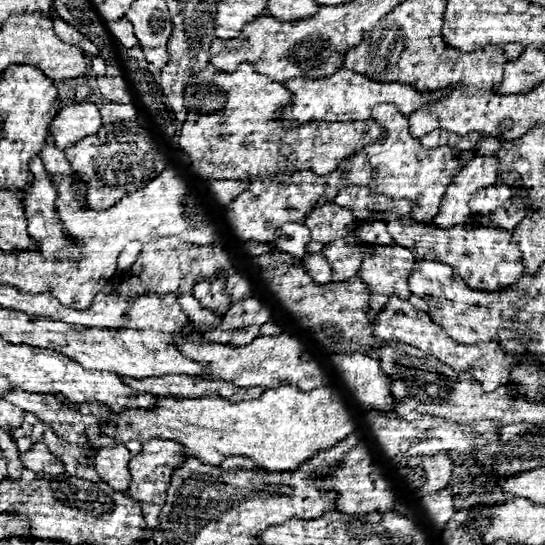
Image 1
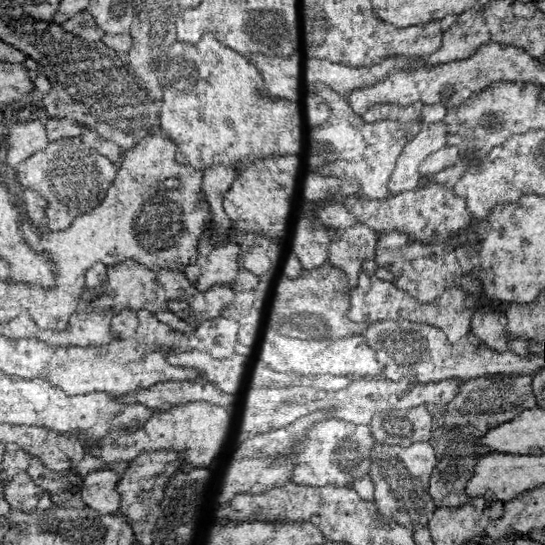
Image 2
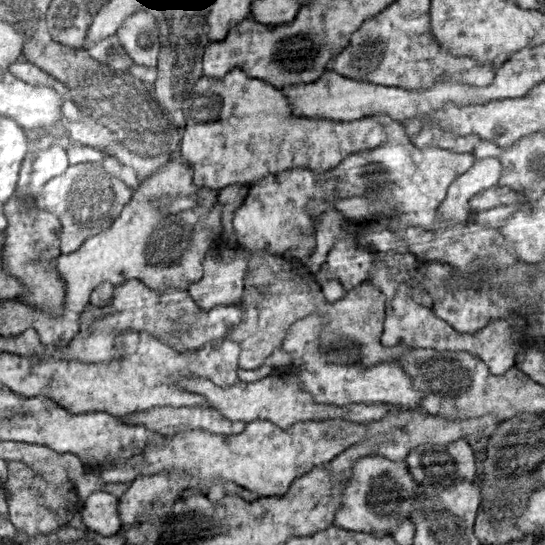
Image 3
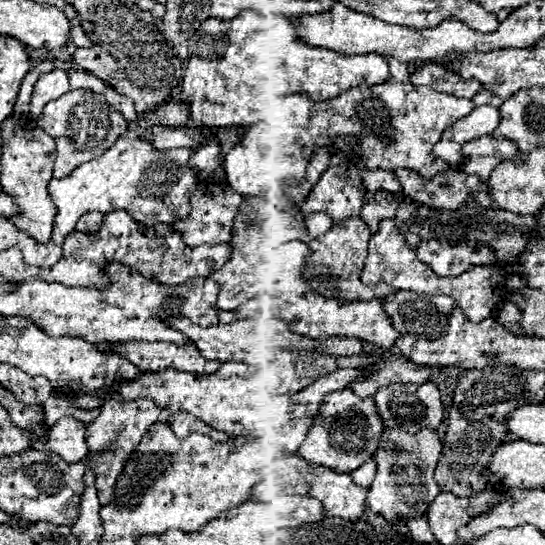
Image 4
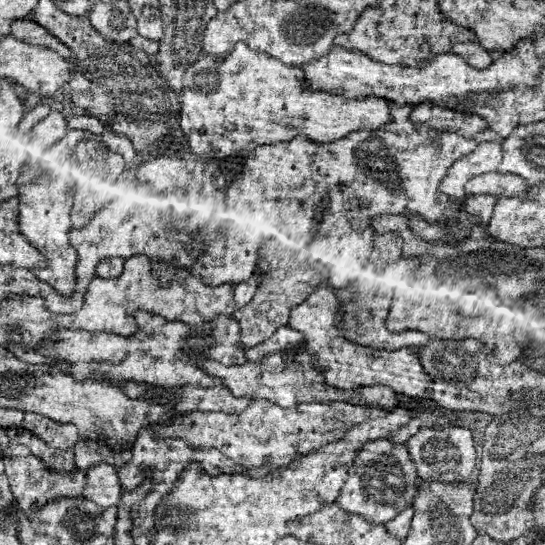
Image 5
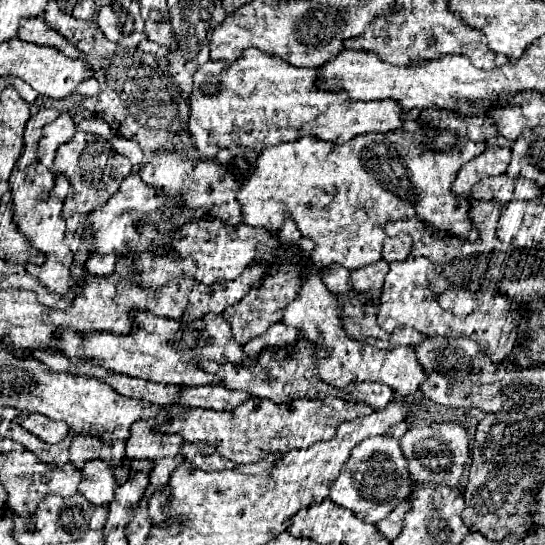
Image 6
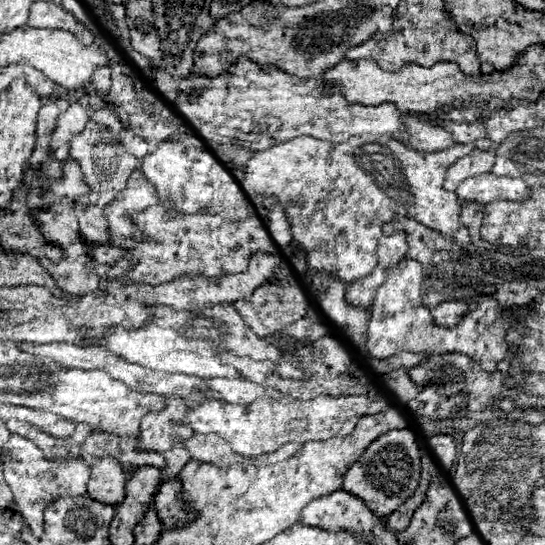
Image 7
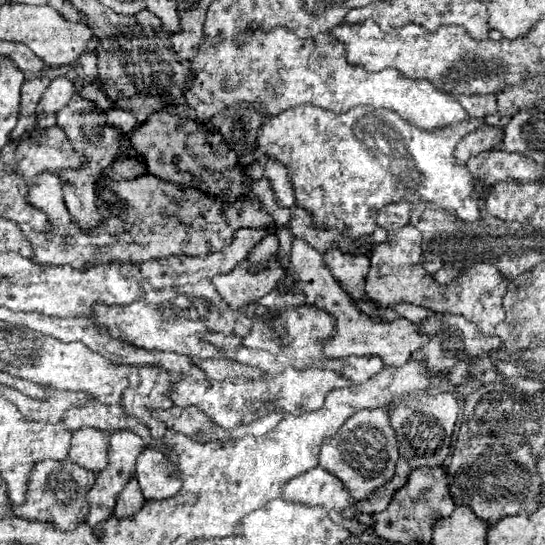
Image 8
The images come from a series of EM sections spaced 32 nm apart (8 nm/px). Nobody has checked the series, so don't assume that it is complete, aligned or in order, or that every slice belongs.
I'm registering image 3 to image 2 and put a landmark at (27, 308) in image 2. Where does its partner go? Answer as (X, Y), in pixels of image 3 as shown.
(33, 325)

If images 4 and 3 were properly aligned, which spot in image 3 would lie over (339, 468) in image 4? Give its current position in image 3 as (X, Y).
(378, 533)

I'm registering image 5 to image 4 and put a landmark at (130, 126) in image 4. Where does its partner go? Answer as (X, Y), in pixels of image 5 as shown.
(129, 165)

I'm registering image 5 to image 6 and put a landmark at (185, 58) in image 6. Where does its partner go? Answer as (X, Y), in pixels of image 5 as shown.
(177, 55)

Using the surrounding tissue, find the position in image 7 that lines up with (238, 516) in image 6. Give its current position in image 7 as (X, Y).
(246, 511)

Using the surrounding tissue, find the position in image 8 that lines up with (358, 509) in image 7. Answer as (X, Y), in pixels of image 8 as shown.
(334, 489)

